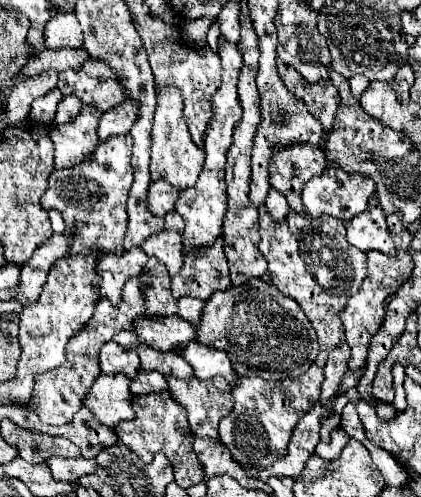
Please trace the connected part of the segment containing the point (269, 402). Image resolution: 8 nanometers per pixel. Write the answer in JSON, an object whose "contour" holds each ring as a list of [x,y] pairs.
{"contour":[[[316,364],[298,378],[262,380],[260,376],[240,378],[240,384],[232,386],[236,400],[232,414],[220,420],[220,440],[230,450],[238,464],[250,468],[270,468],[278,458],[286,456],[286,446],[292,428],[298,420],[320,400],[324,372]]]}

